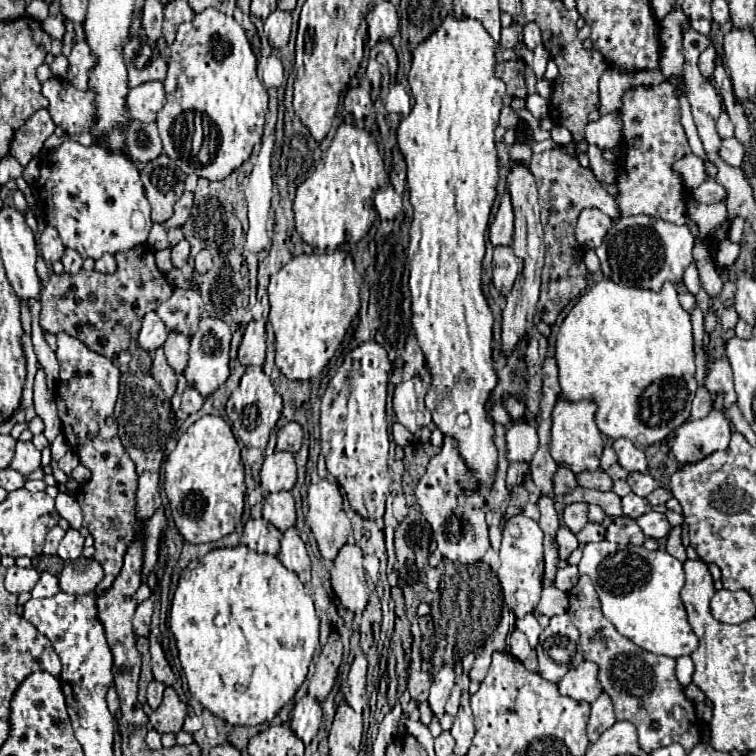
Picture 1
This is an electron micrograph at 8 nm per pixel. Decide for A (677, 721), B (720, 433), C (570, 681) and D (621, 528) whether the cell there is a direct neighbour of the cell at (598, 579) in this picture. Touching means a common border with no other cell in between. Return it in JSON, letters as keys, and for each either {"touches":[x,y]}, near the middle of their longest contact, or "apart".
{"A":{"touches":[614,625]},"B":"apart","C":"apart","D":{"touches":[623,544]}}

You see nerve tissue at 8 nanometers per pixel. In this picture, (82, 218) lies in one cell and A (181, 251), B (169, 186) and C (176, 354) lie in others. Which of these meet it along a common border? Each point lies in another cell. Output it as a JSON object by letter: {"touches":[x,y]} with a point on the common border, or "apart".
{"A":"apart","B":{"touches":[146,198]},"C":"apart"}

